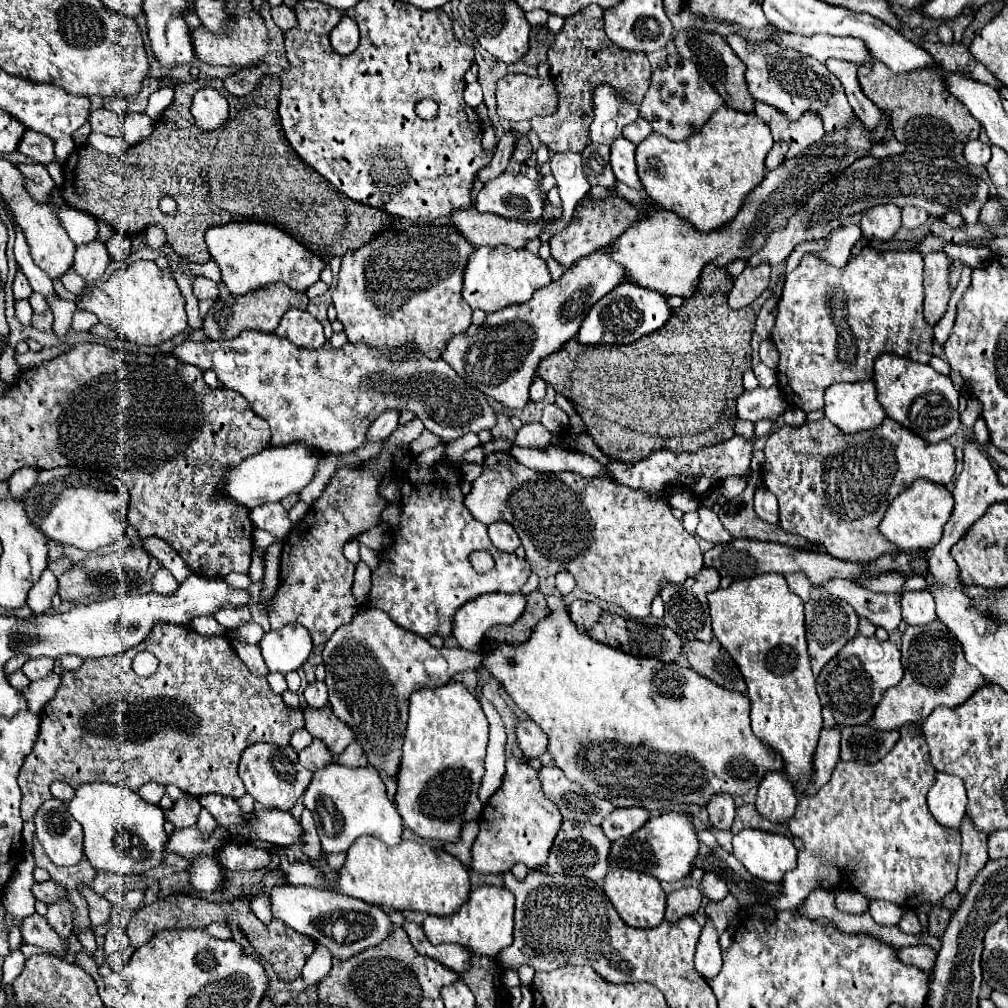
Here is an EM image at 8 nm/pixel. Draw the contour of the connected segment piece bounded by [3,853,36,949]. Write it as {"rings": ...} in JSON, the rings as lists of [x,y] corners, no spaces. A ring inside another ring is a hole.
{"rings":[[[25,853],[17,871],[15,871],[15,875],[11,877],[11,883],[7,883],[7,887],[5,887],[3,905],[15,919],[13,931],[9,935],[9,947],[11,949],[19,949],[21,943],[23,943],[21,933],[19,933],[21,919],[35,913],[36,899],[31,892],[31,885],[35,883],[33,869],[35,869],[35,859],[33,859],[31,853]]]}

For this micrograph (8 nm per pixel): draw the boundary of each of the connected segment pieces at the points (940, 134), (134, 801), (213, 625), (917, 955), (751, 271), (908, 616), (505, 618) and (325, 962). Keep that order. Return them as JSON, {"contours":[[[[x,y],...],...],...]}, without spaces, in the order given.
{"contours":[[[[863,63],[859,67],[859,83],[863,93],[891,115],[893,137],[907,147],[909,153],[923,153],[927,157],[961,157],[967,141],[979,137],[979,121],[959,103],[941,81],[937,71],[913,71],[907,75],[891,73],[883,63]]],[[[85,783],[75,791],[69,813],[83,825],[83,851],[95,869],[137,875],[163,861],[163,845],[167,841],[167,833],[163,831],[165,815],[159,805],[143,801],[131,789],[111,783]]],[[[203,615],[199,619],[191,621],[191,627],[199,631],[199,635],[225,635],[225,627],[221,627],[217,621],[211,621],[209,615]]],[[[915,945],[915,947],[905,947],[905,949],[897,949],[897,959],[901,963],[907,963],[907,965],[915,965],[919,969],[923,969],[925,973],[933,969],[933,963],[935,963],[935,951],[925,947],[925,945]]],[[[767,263],[759,267],[745,267],[745,271],[735,279],[735,285],[729,293],[729,307],[741,309],[751,305],[767,287],[769,287],[771,269]]],[[[905,591],[901,595],[903,621],[907,625],[927,625],[935,621],[935,603],[929,591]]],[[[495,593],[495,595],[479,595],[471,603],[465,603],[453,621],[453,635],[459,641],[459,647],[469,651],[481,651],[485,633],[493,625],[511,625],[525,611],[525,595],[515,593]]],[[[317,943],[313,955],[307,959],[303,967],[303,981],[307,985],[315,985],[319,983],[319,979],[325,979],[327,973],[331,971],[331,959],[333,959],[331,953]]]]}

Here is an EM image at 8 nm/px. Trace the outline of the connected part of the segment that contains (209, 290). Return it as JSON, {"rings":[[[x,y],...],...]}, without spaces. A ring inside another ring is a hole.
{"rings":[[[197,277],[193,281],[193,291],[195,291],[197,299],[213,299],[213,301],[219,299],[219,287],[217,287],[217,283],[209,281],[207,277]]]}

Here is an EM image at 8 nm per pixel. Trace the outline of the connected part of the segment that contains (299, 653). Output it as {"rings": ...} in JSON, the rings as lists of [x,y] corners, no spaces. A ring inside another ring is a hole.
{"rings":[[[285,625],[283,631],[269,631],[263,635],[261,655],[271,673],[297,671],[309,657],[313,643],[311,635],[301,625]]]}

